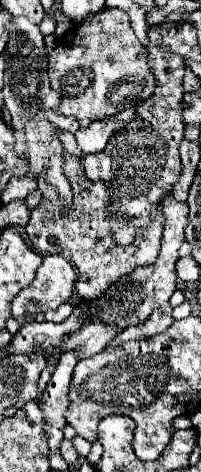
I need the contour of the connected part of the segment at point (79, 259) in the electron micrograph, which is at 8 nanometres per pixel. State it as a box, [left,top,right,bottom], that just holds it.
[25,152,161,300]

